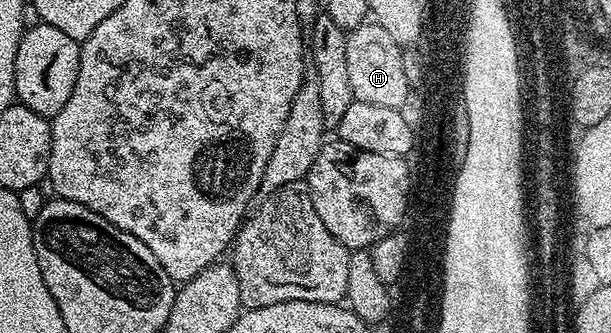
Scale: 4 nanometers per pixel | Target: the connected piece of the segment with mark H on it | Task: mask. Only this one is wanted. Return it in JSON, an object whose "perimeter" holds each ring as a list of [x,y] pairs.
{"perimeter":[[[365,22],[347,33],[346,67],[350,73],[350,90],[353,100],[374,102],[378,106],[400,108],[406,98],[409,82],[403,68],[400,46],[383,26]]]}

